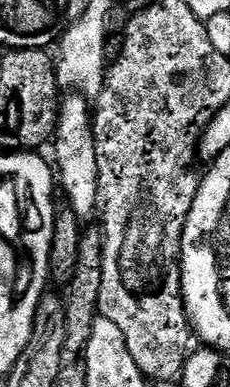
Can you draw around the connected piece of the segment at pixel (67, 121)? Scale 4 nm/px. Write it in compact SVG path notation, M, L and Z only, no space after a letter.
M70 95L61 102L58 110L58 124L54 130L52 146L56 162L56 177L60 189L66 192L69 208L76 211L79 219L95 216L98 204L98 164L96 163L96 143L92 124L92 105L81 95Z

